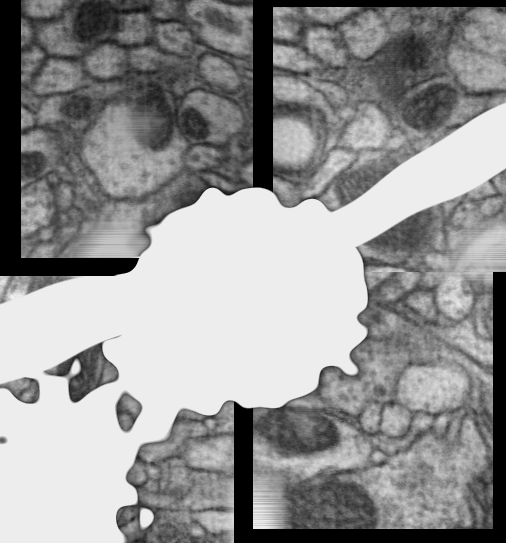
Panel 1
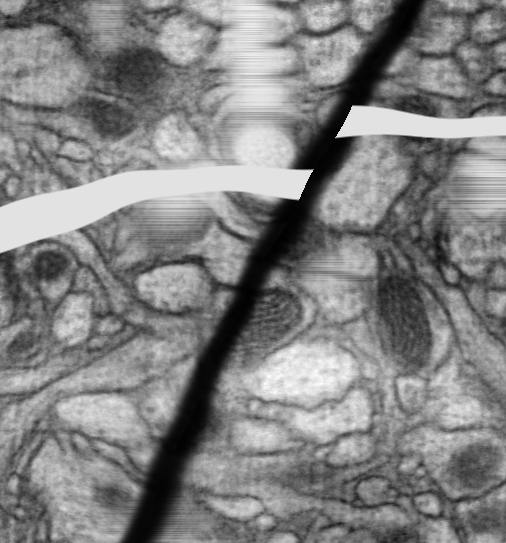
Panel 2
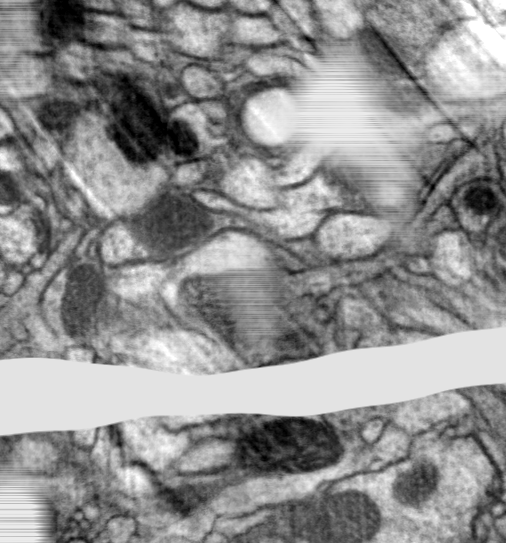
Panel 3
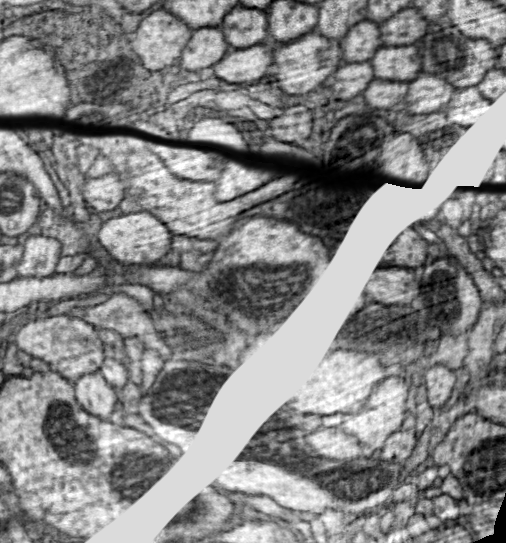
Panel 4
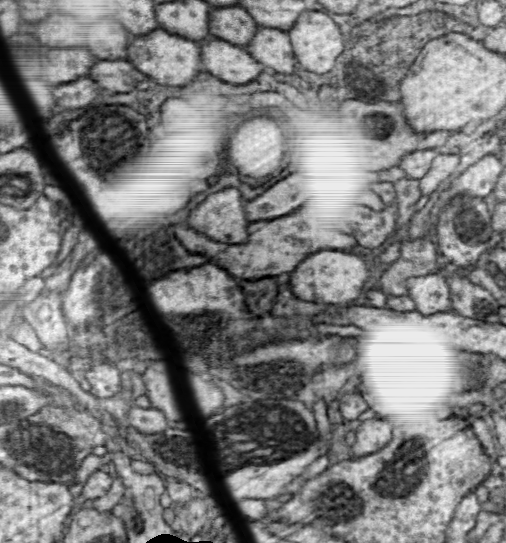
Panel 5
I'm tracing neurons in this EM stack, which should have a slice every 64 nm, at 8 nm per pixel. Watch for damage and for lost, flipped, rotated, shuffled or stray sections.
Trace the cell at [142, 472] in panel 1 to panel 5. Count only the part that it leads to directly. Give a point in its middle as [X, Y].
[150, 421]

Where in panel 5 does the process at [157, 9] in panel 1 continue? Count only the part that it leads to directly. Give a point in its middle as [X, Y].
[106, 40]

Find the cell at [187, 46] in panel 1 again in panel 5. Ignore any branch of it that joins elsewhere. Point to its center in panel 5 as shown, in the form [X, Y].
[115, 76]

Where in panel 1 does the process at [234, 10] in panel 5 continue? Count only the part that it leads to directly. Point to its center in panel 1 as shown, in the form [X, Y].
[283, 22]

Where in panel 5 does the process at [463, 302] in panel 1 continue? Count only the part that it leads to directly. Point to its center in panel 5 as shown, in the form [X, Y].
[432, 294]

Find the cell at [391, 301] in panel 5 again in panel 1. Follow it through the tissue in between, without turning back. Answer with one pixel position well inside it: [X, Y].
[423, 300]

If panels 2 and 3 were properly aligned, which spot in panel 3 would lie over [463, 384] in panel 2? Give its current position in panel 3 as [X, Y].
[32, 348]

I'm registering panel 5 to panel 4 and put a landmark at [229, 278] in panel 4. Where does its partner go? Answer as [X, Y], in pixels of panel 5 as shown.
[232, 318]

